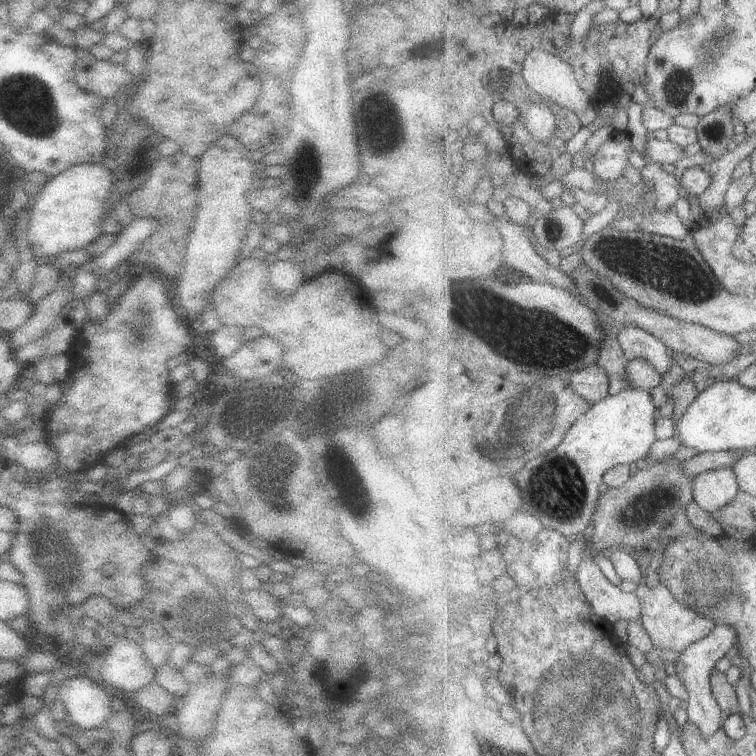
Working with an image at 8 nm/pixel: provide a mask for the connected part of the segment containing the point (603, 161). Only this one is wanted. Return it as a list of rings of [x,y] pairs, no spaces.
[[[613,131],[595,155],[595,173],[602,179],[616,180],[624,176],[630,164],[632,140],[627,131]]]

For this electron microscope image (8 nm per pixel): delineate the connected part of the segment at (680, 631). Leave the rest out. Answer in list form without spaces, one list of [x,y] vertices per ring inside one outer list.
[[[645,583],[638,586],[636,591],[643,604],[641,620],[646,630],[651,634],[652,644],[660,650],[675,650],[682,654],[692,644],[710,636],[716,628],[717,622],[714,619],[704,618],[704,616],[696,614],[692,608],[678,602],[678,598],[674,596],[674,592],[670,592],[668,586],[652,588]]]

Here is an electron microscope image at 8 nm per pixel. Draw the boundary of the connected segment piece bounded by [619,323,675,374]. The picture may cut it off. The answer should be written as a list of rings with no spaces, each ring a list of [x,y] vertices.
[[[626,323],[619,329],[620,342],[630,360],[642,357],[654,363],[664,374],[670,372],[675,352],[663,340],[636,325]]]

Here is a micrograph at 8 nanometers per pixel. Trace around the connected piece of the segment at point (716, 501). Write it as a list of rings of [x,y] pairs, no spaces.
[[[735,467],[703,472],[695,478],[695,501],[700,508],[715,513],[727,507],[742,492]]]

